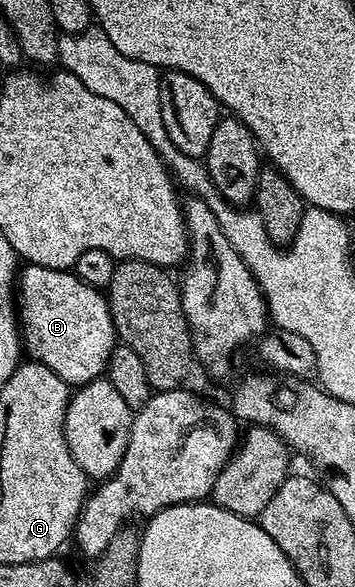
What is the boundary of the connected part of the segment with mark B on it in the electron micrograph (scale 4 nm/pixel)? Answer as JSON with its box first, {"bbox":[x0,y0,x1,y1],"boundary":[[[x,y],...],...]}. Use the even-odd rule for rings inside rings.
{"bbox":[16,265,116,386],"boundary":[[[27,265],[16,282],[16,313],[25,353],[44,368],[52,368],[67,386],[87,386],[105,375],[116,335],[103,291],[84,284],[70,270]]]}

